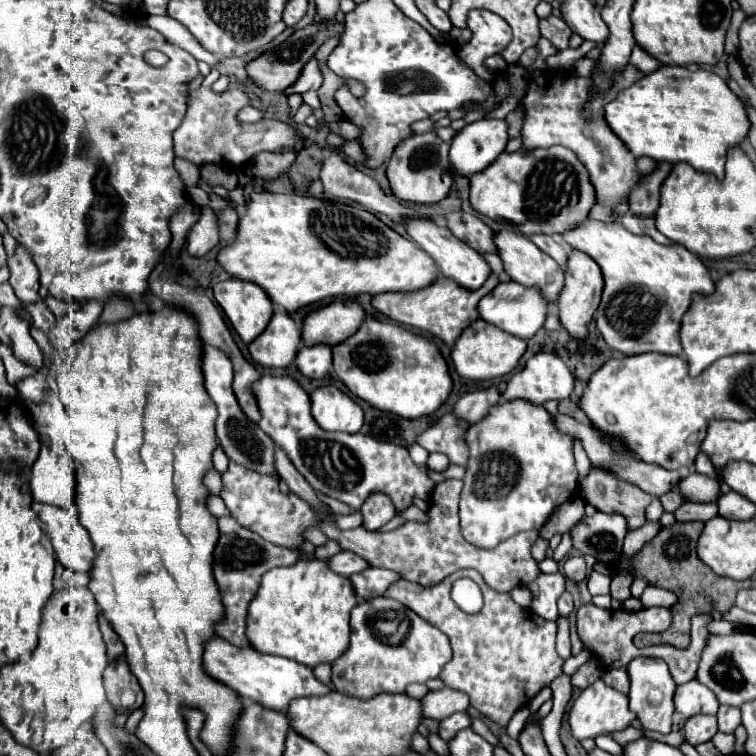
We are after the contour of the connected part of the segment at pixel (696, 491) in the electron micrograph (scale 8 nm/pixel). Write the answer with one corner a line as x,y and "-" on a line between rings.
697,472
683,476
677,482
677,490
687,502
717,502
719,498
719,482

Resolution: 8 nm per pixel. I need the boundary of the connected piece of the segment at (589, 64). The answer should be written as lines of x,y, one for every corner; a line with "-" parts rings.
583,57
573,65
572,70
576,76
585,78
585,76
589,76
589,74
591,74
591,70
593,70
595,62
596,60
594,59

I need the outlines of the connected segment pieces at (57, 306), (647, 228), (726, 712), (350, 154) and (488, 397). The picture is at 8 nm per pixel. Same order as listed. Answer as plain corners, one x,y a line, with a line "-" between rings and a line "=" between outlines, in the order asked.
48,295
44,302
56,318
60,318
59,316
64,315
69,310
69,307
65,302
53,298
51,295
=
627,210
623,216
621,216
621,224
631,230
633,234
645,234
645,236
651,236
655,242
659,244
673,244
669,238
665,238
657,228
655,228
655,218
649,216
649,218
641,218
637,214
633,214
631,210
=
721,706
717,712
719,718
719,732
735,732
735,728
741,724
741,712
733,706
=
347,140
339,150
341,150
349,160
353,160
353,162
365,162
363,148
359,146
359,142
357,142
357,140
=
495,386
487,388
487,390
475,390
469,392
465,396
459,398
459,402
453,408
453,414
469,424
479,422
481,418
485,418
485,414
489,412
491,406
495,406
499,402
499,390

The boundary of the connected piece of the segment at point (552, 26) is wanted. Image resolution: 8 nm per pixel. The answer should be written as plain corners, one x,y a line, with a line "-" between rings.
552,14
549,18
543,18
539,20
539,28
541,28
541,36
547,38
555,48
559,50
569,48
569,38
573,32
561,17

